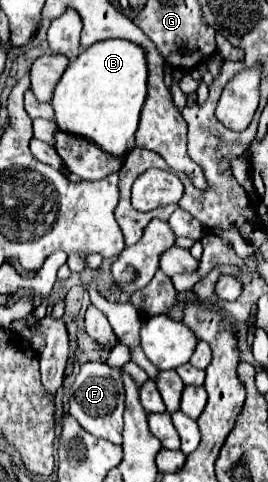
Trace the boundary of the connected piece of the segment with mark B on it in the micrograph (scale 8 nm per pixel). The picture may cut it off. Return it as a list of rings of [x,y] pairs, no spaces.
[[[122,39],[94,43],[70,61],[52,93],[50,105],[58,129],[96,143],[112,157],[124,157],[134,139],[140,109],[146,99],[146,77],[148,71],[142,47]]]

